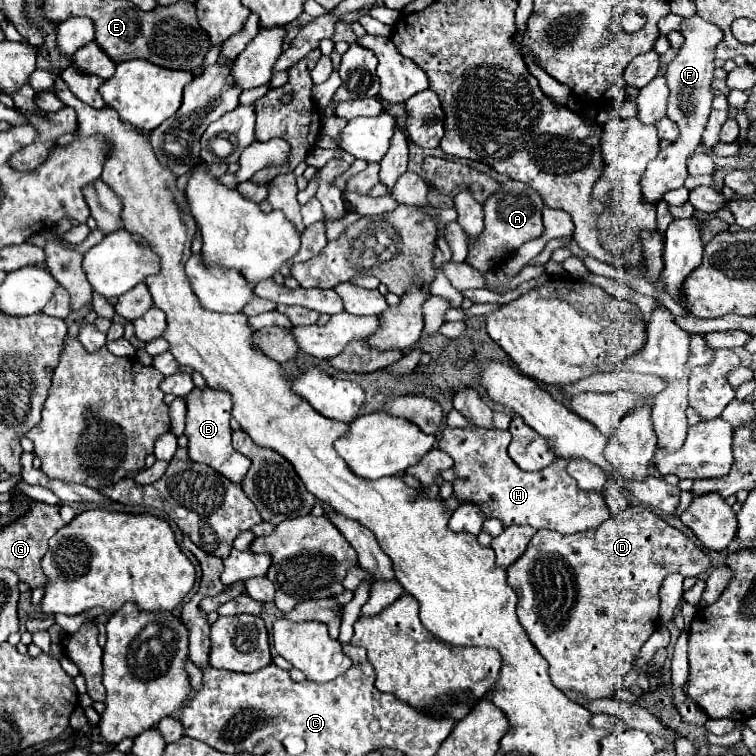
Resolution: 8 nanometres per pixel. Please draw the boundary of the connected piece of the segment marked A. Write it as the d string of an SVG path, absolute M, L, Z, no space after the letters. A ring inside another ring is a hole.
M508 181L502 185L502 191L494 193L484 203L484 231L476 245L468 251L466 263L478 271L488 271L500 265L506 257L510 257L520 245L530 239L542 235L542 207L544 201L540 195L520 181Z

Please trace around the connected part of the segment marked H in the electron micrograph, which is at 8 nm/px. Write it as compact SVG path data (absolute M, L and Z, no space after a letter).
M444 427L442 437L438 441L438 447L448 453L454 459L454 497L458 503L476 503L482 507L484 517L496 517L508 525L532 525L534 529L554 529L560 533L578 533L586 529L596 529L600 523L604 523L610 513L608 507L602 499L600 493L594 491L582 491L578 489L576 481L566 473L566 459L556 459L552 465L548 465L544 471L524 471L512 463L508 455L508 443L510 443L510 433L508 431L496 431L496 429L454 429L454 427Z

